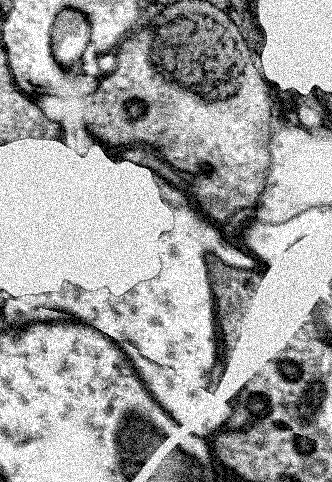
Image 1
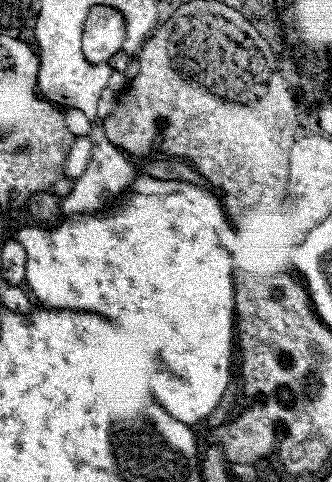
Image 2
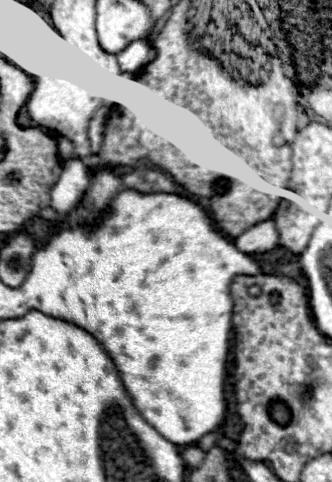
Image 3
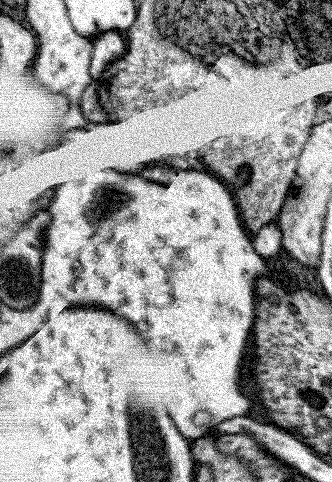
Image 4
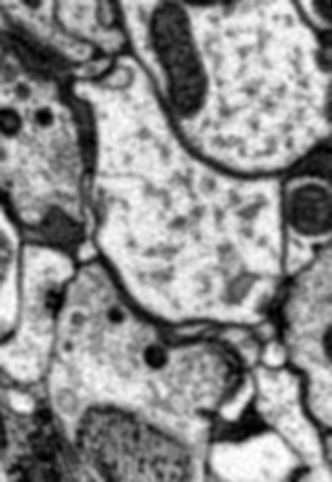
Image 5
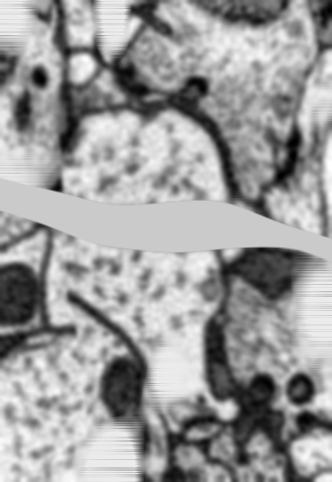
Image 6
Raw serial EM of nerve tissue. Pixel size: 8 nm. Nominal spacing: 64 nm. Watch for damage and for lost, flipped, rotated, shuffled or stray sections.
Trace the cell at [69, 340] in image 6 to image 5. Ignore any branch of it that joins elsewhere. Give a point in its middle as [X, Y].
[244, 81]

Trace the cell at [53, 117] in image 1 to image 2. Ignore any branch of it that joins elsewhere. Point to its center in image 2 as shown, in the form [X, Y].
[78, 122]

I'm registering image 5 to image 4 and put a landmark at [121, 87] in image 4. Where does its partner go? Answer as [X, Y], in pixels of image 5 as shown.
[217, 374]

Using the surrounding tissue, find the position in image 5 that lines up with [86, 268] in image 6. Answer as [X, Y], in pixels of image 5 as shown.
[230, 215]

